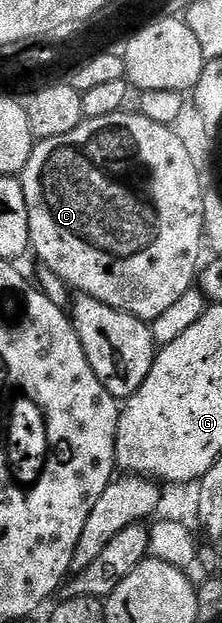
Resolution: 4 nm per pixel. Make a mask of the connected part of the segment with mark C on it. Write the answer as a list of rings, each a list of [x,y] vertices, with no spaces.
[[[120,112],[113,116],[88,118],[73,132],[65,132],[65,136],[53,136],[36,141],[33,152],[25,164],[21,181],[25,192],[25,208],[29,208],[30,249],[60,278],[68,282],[80,295],[95,298],[101,304],[109,304],[135,318],[141,318],[150,324],[161,312],[165,312],[177,299],[185,296],[196,285],[197,271],[200,269],[199,249],[204,249],[203,206],[200,185],[197,184],[196,169],[189,160],[188,150],[176,136],[171,126],[157,124],[157,120],[149,120],[138,112]]]

